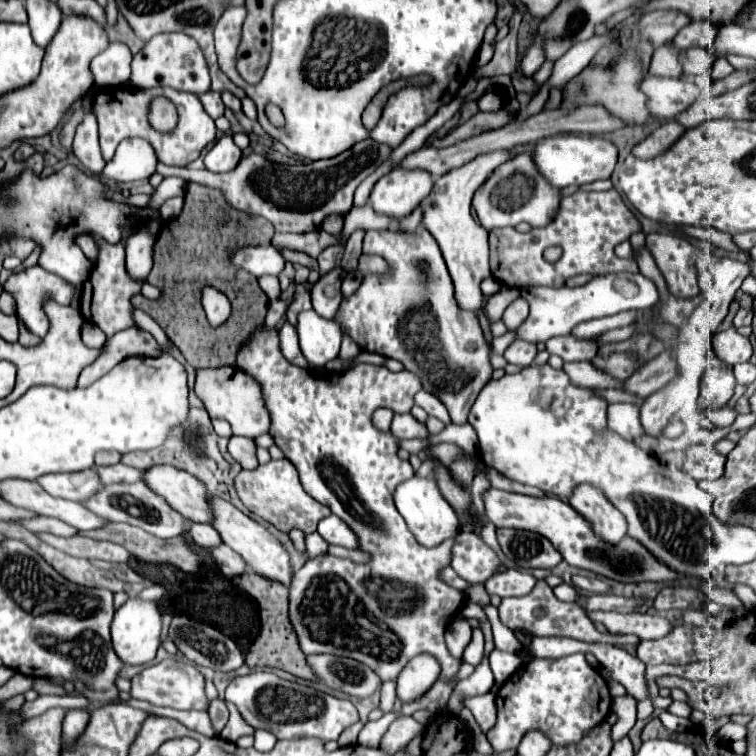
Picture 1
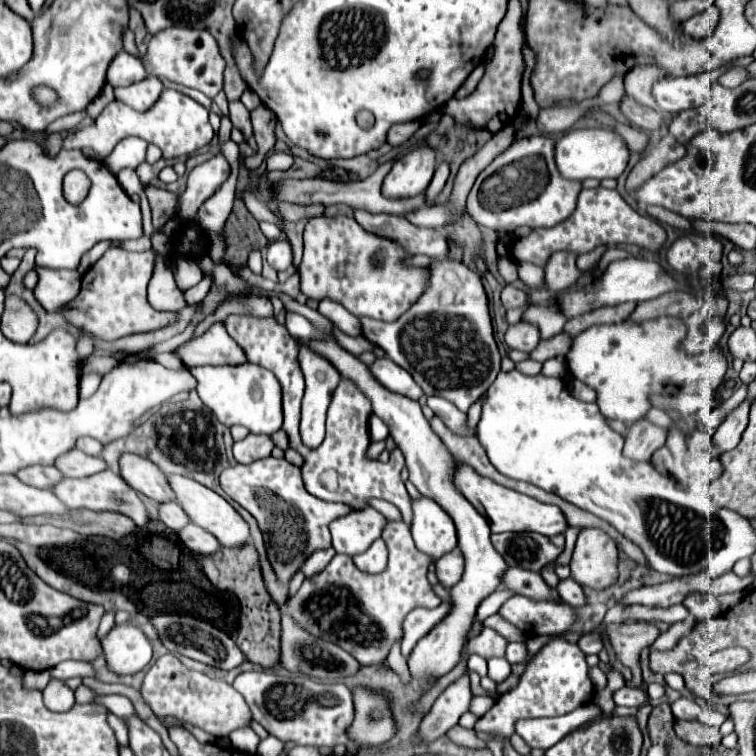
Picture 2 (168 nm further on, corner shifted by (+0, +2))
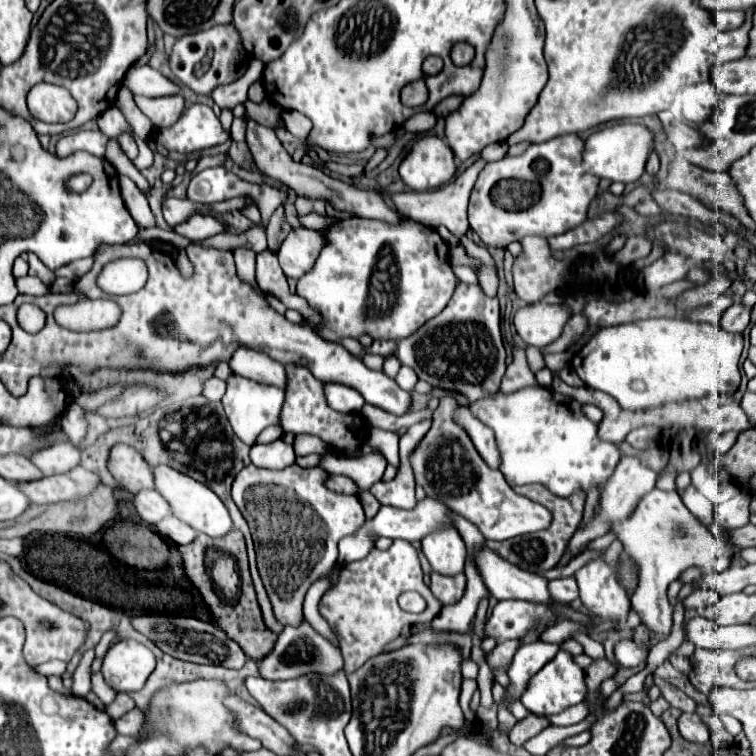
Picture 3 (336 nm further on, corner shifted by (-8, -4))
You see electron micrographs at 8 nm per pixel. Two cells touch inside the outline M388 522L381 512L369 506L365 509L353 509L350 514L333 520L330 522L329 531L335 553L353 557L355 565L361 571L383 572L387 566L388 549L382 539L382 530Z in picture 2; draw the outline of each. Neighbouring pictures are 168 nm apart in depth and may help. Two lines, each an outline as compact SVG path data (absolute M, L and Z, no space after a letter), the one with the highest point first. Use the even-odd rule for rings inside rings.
M371 507L353 509L350 514L330 522L329 531L335 553L355 557L367 551L389 521Z
M382 537L375 540L363 554L353 557L353 561L361 571L383 572L387 566L388 549Z

